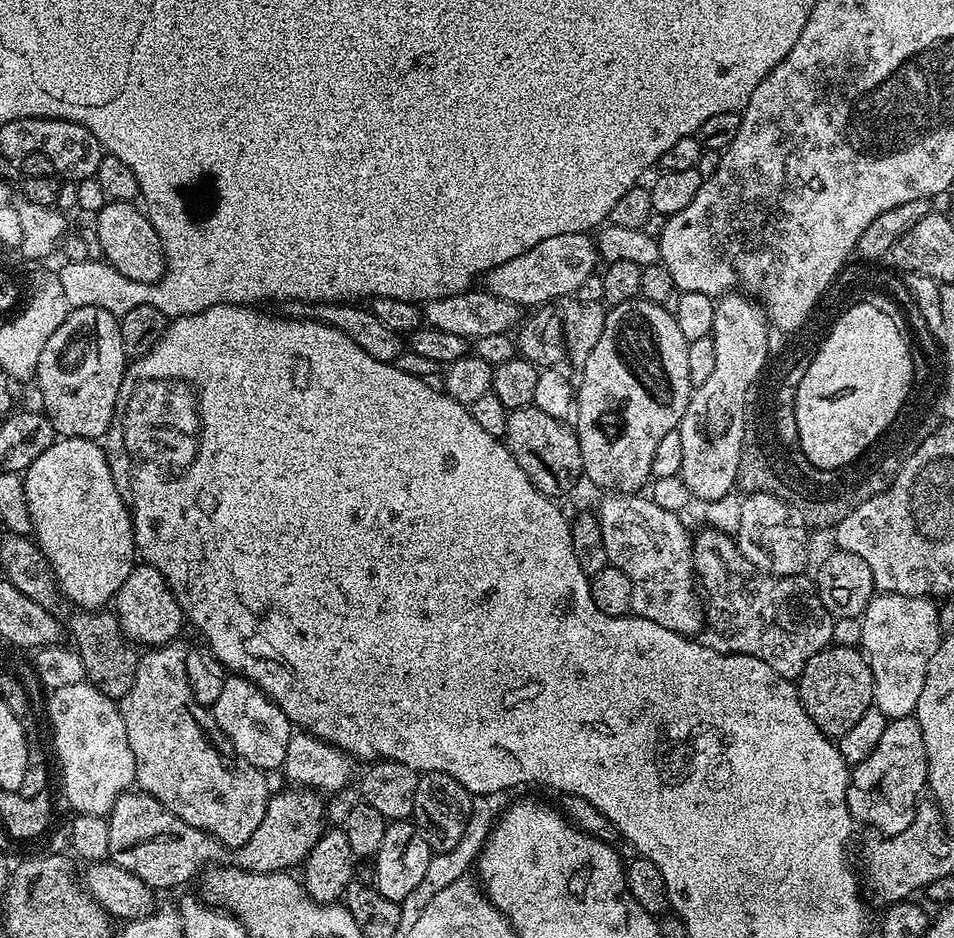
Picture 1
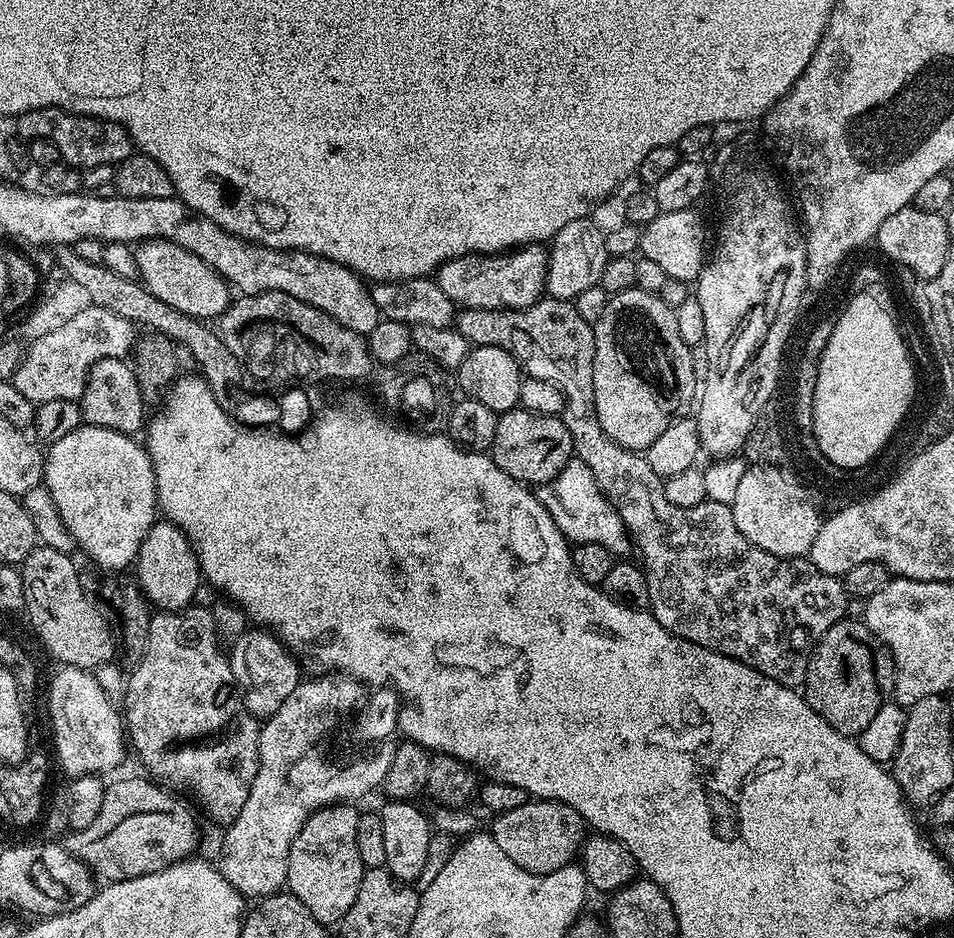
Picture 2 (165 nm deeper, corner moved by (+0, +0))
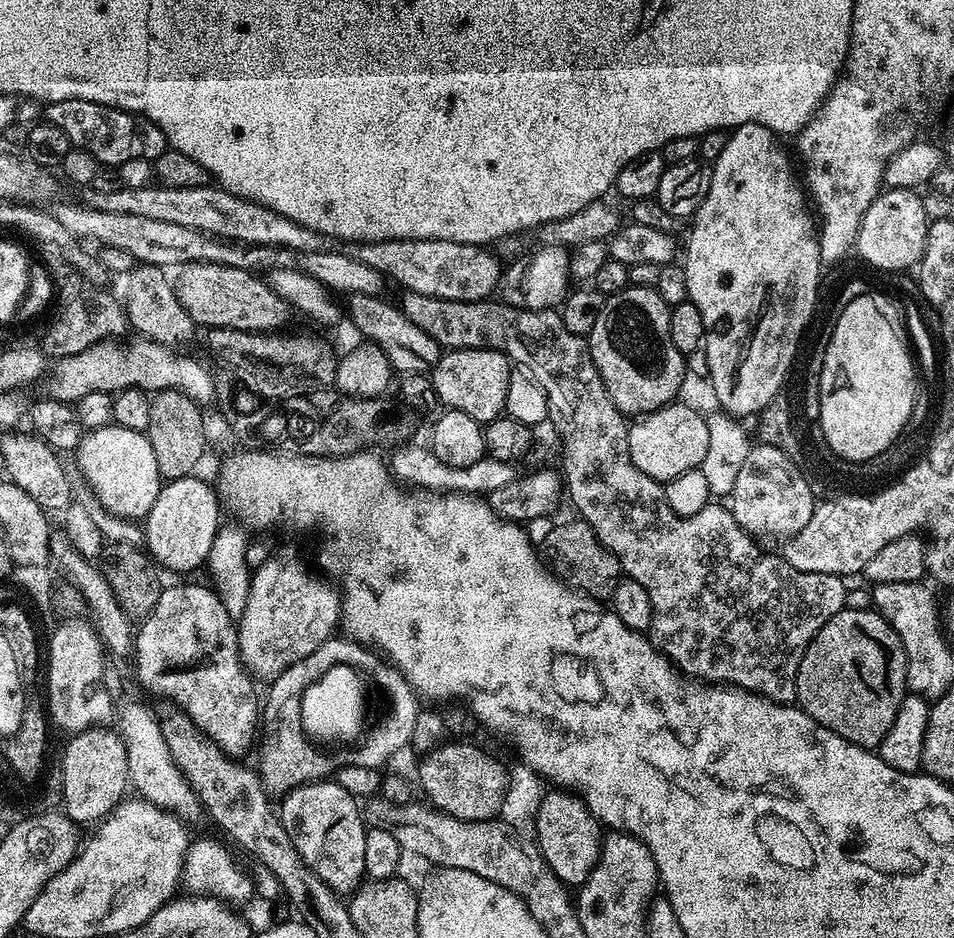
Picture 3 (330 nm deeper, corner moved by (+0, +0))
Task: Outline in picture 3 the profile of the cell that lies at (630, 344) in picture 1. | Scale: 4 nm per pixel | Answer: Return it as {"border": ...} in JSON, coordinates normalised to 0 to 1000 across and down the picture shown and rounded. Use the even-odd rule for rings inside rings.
{"border":[[[657,305],[634,319],[631,335],[627,335],[627,343],[623,343],[623,352],[614,360],[621,384],[625,387],[625,393],[639,424],[659,445],[670,446],[697,435],[712,423],[709,421],[717,409],[717,401],[719,402],[719,380],[711,373],[711,369],[706,369],[702,360],[703,338],[703,327],[693,318],[688,307]]]}

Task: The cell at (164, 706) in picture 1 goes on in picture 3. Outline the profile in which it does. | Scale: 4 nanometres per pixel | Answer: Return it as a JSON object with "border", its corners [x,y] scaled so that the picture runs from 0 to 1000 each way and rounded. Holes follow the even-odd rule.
{"border":[[[184,623],[181,627],[173,626],[166,638],[166,646],[146,666],[140,678],[140,700],[143,699],[143,716],[147,720],[147,729],[155,738],[160,738],[164,742],[169,742],[172,746],[177,746],[180,753],[198,763],[210,779],[215,780],[227,795],[244,808],[256,808],[256,805],[264,797],[264,788],[269,788],[270,773],[275,768],[275,751],[268,747],[268,733],[265,722],[258,715],[256,708],[252,704],[252,686],[247,679],[249,670],[245,660],[237,652],[237,647],[233,644],[221,626],[213,627],[210,623]]]}

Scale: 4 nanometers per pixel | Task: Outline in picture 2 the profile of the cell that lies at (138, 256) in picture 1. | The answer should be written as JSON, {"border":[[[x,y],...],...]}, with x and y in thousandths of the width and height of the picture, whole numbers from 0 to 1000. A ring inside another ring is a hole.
{"border":[[[153,256],[142,265],[142,275],[146,301],[157,313],[182,330],[213,343],[225,342],[238,330],[241,323],[239,300],[216,279],[212,279],[208,271],[199,271],[199,267],[191,267],[191,262],[177,256]]]}

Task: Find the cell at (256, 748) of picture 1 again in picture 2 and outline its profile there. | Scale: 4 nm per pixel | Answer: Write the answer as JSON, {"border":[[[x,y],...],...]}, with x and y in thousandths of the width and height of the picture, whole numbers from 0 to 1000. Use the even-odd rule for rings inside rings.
{"border":[[[273,667],[261,668],[248,678],[242,691],[243,717],[247,724],[246,732],[254,743],[255,754],[269,765],[287,762],[296,753],[296,748],[300,748],[302,741],[317,726],[313,712],[316,709],[308,703],[307,696],[292,677]]]}

